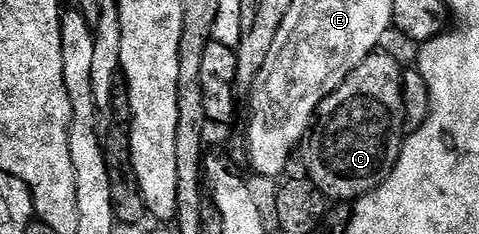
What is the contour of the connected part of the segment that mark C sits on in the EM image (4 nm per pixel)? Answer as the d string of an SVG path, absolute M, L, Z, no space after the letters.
M383 50L370 53L360 66L351 70L345 82L324 102L312 117L310 131L306 133L301 145L300 156L306 163L305 175L319 188L330 202L356 202L361 196L374 192L388 178L400 158L404 139L402 127L402 74L403 65L398 65L394 56Z

